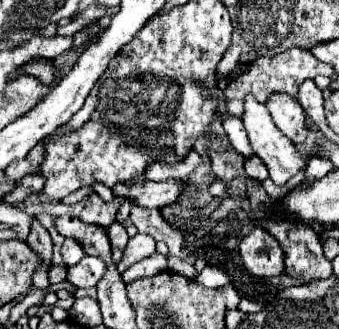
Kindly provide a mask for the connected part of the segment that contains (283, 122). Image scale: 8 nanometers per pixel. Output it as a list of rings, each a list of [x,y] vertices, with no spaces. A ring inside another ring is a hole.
[[[276,92],[268,96],[266,108],[280,132],[284,132],[292,142],[306,140],[306,114],[296,98]]]

